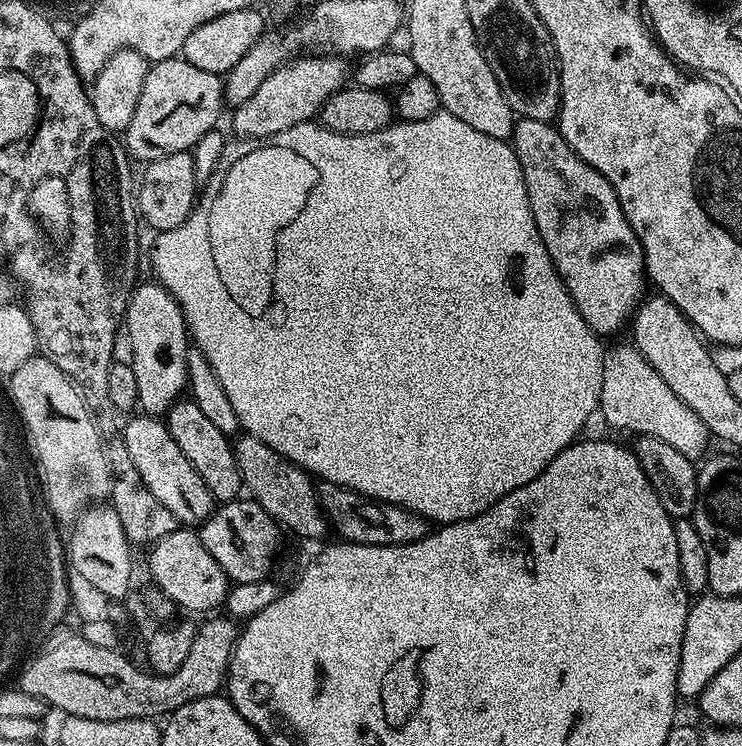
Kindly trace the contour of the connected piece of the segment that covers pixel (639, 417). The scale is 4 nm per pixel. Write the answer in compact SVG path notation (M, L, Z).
M631 343L616 344L604 353L598 412L604 415L610 427L658 438L666 442L666 446L674 446L678 454L686 454L686 458L693 462L709 451L710 433L706 422L702 422L702 418L698 418L698 414L694 414L694 410L690 410L690 406L686 406L666 382L662 382L662 374L658 374L658 370L654 370L654 366L650 366L648 359Z

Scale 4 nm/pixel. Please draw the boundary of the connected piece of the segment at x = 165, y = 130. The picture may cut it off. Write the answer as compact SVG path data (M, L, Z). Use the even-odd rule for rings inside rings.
M183 58L157 60L142 82L142 94L130 126L122 133L122 143L133 161L151 162L166 158L166 154L187 152L220 124L224 108L224 81L217 73L198 70Z

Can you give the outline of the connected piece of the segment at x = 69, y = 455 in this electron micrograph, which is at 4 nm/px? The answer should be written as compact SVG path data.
M43 354L31 356L26 362L22 362L22 366L18 366L18 370L10 374L10 380L12 380L10 400L30 441L30 452L34 457L38 484L48 510L57 521L79 521L93 505L107 501L112 495L112 469L108 466L105 437L100 435L100 429L96 427L92 413L84 405L80 389L66 374L62 374L62 370L58 370L58 366L54 366L54 362L50 362L47 356Z

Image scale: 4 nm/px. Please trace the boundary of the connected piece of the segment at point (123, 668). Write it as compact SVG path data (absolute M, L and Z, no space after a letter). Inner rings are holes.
M216 614L196 629L194 646L186 662L172 676L140 672L123 651L86 642L83 634L64 636L45 643L36 657L20 672L21 692L34 694L49 709L57 708L64 716L98 720L148 719L167 717L174 710L198 698L210 698L225 687L232 652L236 649L238 624L227 614Z

